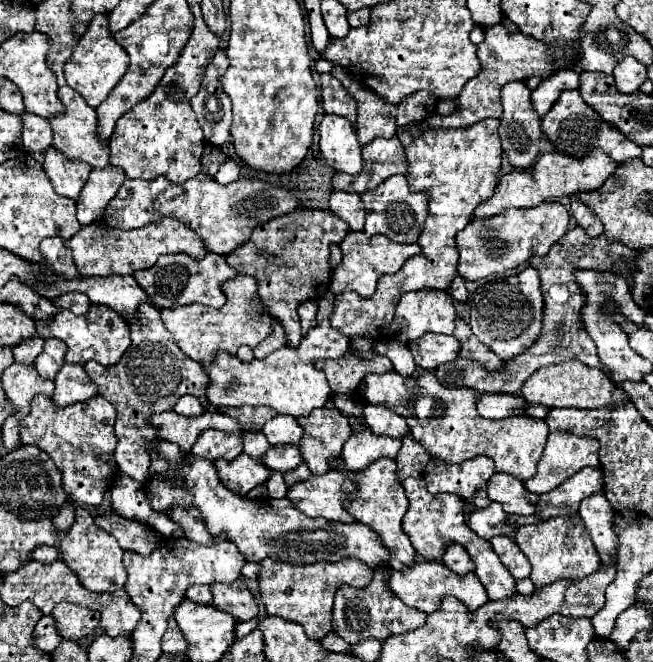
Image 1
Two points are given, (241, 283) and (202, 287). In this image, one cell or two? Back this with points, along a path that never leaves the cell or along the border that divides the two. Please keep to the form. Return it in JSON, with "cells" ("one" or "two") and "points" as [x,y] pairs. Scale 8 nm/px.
{"cells":"two","points":[[169,308],[177,305],[206,305],[217,309],[221,308],[225,304],[225,294],[220,286],[222,282],[230,280],[237,273]]}

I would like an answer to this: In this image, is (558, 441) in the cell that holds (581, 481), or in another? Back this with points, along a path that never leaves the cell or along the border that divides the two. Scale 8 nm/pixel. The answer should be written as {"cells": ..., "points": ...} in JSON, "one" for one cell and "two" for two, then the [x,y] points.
{"cells":"two","points":[[538,495],[551,492],[560,484],[563,484],[564,480],[567,480],[570,476],[584,468],[599,467]]}

